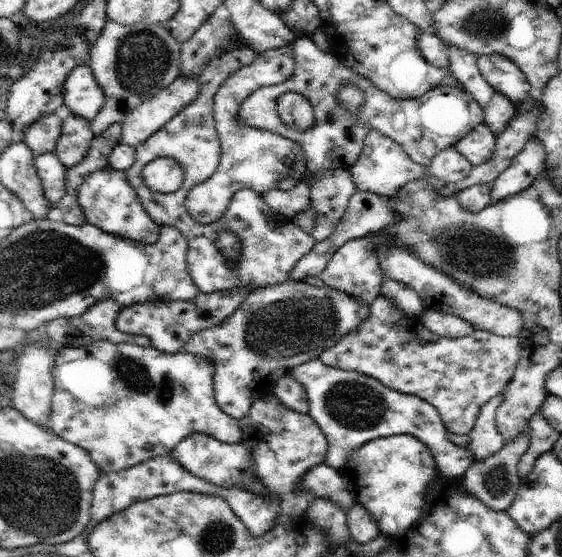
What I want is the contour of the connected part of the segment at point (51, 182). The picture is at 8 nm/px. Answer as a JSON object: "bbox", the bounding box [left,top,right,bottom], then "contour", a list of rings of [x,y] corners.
{"bbox":[34,153,66,207],"contour":[[[43,153],[34,158],[34,167],[44,187],[44,197],[56,207],[66,195],[66,168],[54,153]]]}

